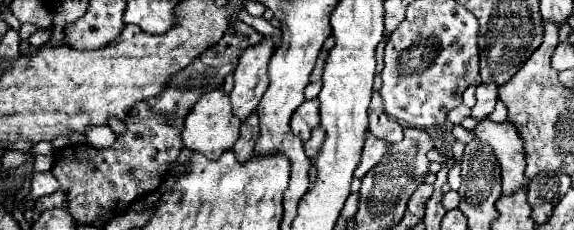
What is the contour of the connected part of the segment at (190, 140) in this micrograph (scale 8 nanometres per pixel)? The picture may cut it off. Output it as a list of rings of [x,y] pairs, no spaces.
[[[212,90],[212,92],[208,92],[208,94],[204,94],[200,98],[200,102],[194,106],[194,110],[186,118],[186,126],[184,126],[184,132],[182,132],[184,148],[188,148],[192,152],[200,152],[206,158],[216,160],[224,152],[232,150],[234,142],[238,140],[240,124],[242,122],[232,114],[232,106],[230,106],[228,94],[224,94],[222,90]]]

